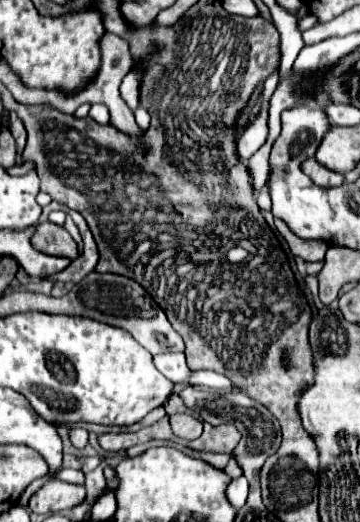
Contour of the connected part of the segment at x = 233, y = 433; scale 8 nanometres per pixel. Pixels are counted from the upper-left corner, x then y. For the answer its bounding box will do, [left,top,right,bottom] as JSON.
[190,423,241,453]

